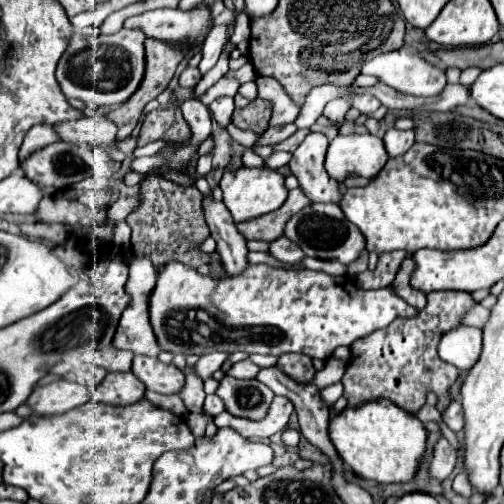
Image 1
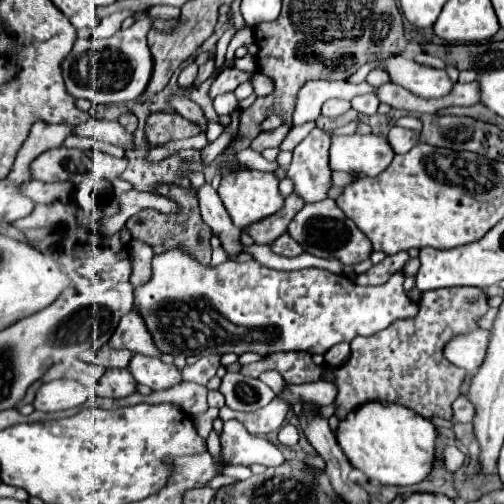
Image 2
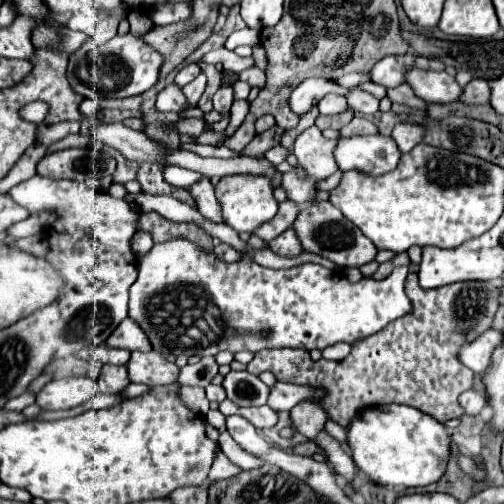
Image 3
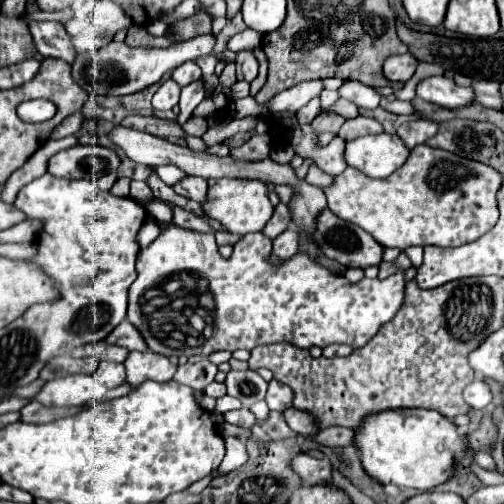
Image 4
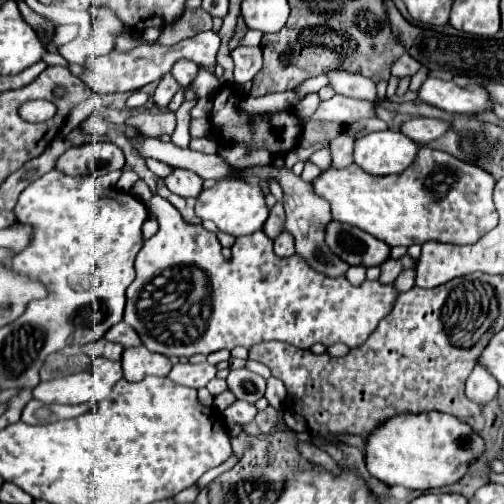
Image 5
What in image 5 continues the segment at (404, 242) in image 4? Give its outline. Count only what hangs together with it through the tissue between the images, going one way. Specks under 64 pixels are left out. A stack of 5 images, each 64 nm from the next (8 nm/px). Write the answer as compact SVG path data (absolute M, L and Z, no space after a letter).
M422 146L416 162L402 174L368 176L360 166L326 170L312 184L318 196L330 202L332 218L358 226L390 246L412 246L428 240L448 244L474 244L498 224L492 202L496 178L476 164L462 162L448 152Z

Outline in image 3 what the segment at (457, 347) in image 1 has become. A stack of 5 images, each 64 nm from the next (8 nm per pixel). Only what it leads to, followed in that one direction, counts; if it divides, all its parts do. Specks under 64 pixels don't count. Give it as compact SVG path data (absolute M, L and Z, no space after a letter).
M488 330L480 334L476 340L464 344L464 348L460 348L458 352L458 360L474 374L482 374L488 368L492 350L496 348L496 344L500 344L500 340L502 340L502 332Z

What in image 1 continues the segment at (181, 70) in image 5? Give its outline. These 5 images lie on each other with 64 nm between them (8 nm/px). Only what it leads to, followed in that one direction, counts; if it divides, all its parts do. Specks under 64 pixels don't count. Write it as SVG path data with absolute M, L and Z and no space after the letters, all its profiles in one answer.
M186 68L186 70L182 72L182 76L180 76L180 86L182 86L182 88L196 86L196 84L200 82L200 78L202 78L202 74L200 74L198 68Z

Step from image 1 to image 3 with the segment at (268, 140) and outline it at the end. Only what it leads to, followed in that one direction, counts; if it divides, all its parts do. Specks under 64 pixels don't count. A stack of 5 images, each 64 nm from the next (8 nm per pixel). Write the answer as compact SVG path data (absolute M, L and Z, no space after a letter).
M278 126L266 130L266 132L262 132L262 134L256 134L254 140L242 150L242 154L246 154L246 156L264 156L266 150L274 148L276 144L280 144L282 134L284 134L284 130L278 128Z

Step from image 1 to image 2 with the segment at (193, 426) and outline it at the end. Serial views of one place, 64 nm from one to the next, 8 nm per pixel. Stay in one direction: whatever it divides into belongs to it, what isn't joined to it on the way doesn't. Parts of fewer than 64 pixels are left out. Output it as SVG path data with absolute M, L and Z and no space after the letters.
M216 407L208 408L204 414L196 414L192 416L192 422L196 424L196 432L200 432L204 438L210 434L212 430L212 422L214 418L218 418L219 409Z

